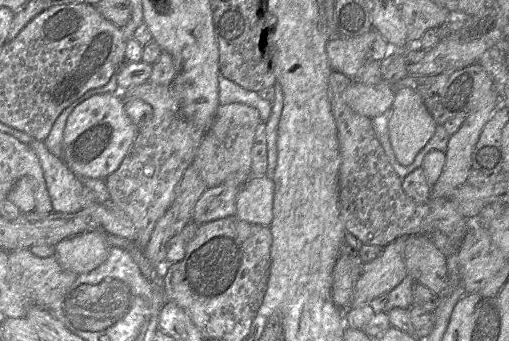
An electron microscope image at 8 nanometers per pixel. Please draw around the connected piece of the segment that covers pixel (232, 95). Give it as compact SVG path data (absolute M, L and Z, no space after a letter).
M221 73L218 76L219 103L228 104L239 102L256 108L262 122L266 122L271 113L272 103L262 99L257 92L244 89L235 82L225 78Z

